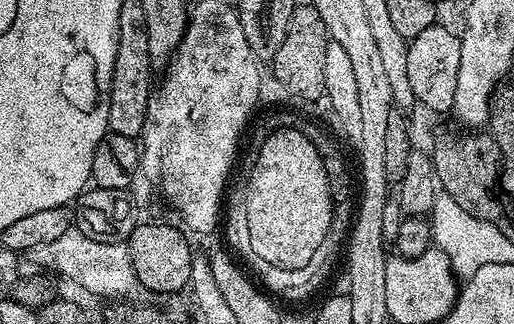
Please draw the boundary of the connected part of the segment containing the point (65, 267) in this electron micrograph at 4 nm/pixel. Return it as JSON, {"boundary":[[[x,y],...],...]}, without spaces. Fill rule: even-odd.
{"boundary":[[[77,226],[71,227],[51,243],[19,250],[16,256],[16,268],[23,275],[35,275],[38,269],[51,273],[58,272],[88,293],[110,296],[114,298],[112,300],[142,302],[150,294],[145,286],[140,284],[139,277],[132,267],[131,254],[123,241],[96,241],[86,236]]]}

